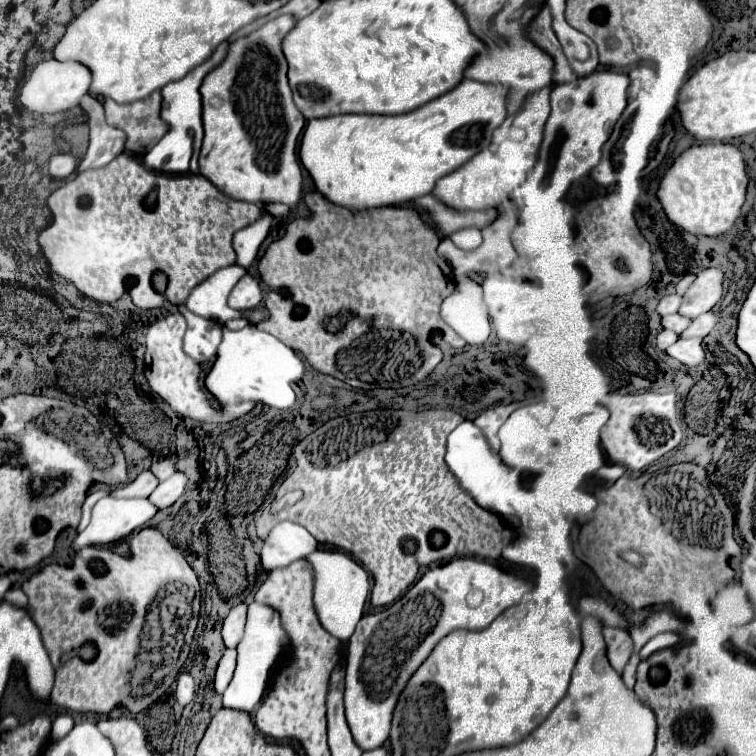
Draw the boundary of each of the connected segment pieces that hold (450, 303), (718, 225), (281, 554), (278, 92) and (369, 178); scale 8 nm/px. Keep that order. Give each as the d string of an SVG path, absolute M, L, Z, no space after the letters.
M471 278L456 283L455 293L441 305L441 315L471 345L483 345L491 333L481 285Z
M707 143L687 149L661 179L659 201L667 217L693 235L723 235L727 233L747 199L749 177L745 171L743 153L731 143Z
M283 521L275 525L269 537L265 539L261 551L261 565L267 571L285 567L297 559L303 559L317 547L317 539L305 527L291 521Z
M279 15L247 37L239 37L229 45L225 61L203 79L201 97L205 137L199 167L213 185L217 185L225 195L233 199L251 203L277 201L293 207L301 197L303 177L297 159L297 139L305 127L305 117L293 103L291 89L287 85L287 61L281 53L281 41L293 25L295 19L291 15Z
M465 79L461 81L461 87L455 87L451 91L451 95L441 95L441 99L433 99L433 103L419 107L417 111L405 113L405 115L335 115L335 117L323 117L323 119L311 119L307 121L305 133L303 133L303 141L301 141L301 149L299 149L299 157L301 163L305 165L305 169L309 171L309 175L315 181L317 191L321 191L329 201L341 205L341 207L349 207L349 209L369 209L369 207L385 207L385 205L399 205L405 201L413 201L417 197L423 197L427 193L433 191L435 181L457 171L459 167L463 167L471 157L475 157L479 151L483 151L485 147L489 147L493 131L507 119L507 87L503 85L493 85L493 83L479 83L473 79Z

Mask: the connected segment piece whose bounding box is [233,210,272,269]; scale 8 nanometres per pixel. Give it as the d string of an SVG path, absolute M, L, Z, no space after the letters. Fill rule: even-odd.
M266 210L261 211L261 217L241 231L235 233L233 245L237 255L236 264L249 267L256 259L260 245L267 237L272 223L272 216Z

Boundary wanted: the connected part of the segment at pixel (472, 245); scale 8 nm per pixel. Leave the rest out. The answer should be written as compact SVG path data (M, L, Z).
M469 229L469 231L459 231L457 235L453 235L451 241L463 251L473 251L483 243L483 237L477 229Z

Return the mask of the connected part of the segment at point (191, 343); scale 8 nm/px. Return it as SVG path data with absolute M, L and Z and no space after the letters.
M179 305L179 313L187 321L187 333L185 333L185 343L183 343L185 353L203 365L211 363L223 339L223 323L213 321L213 319L203 319L191 313L185 305Z

